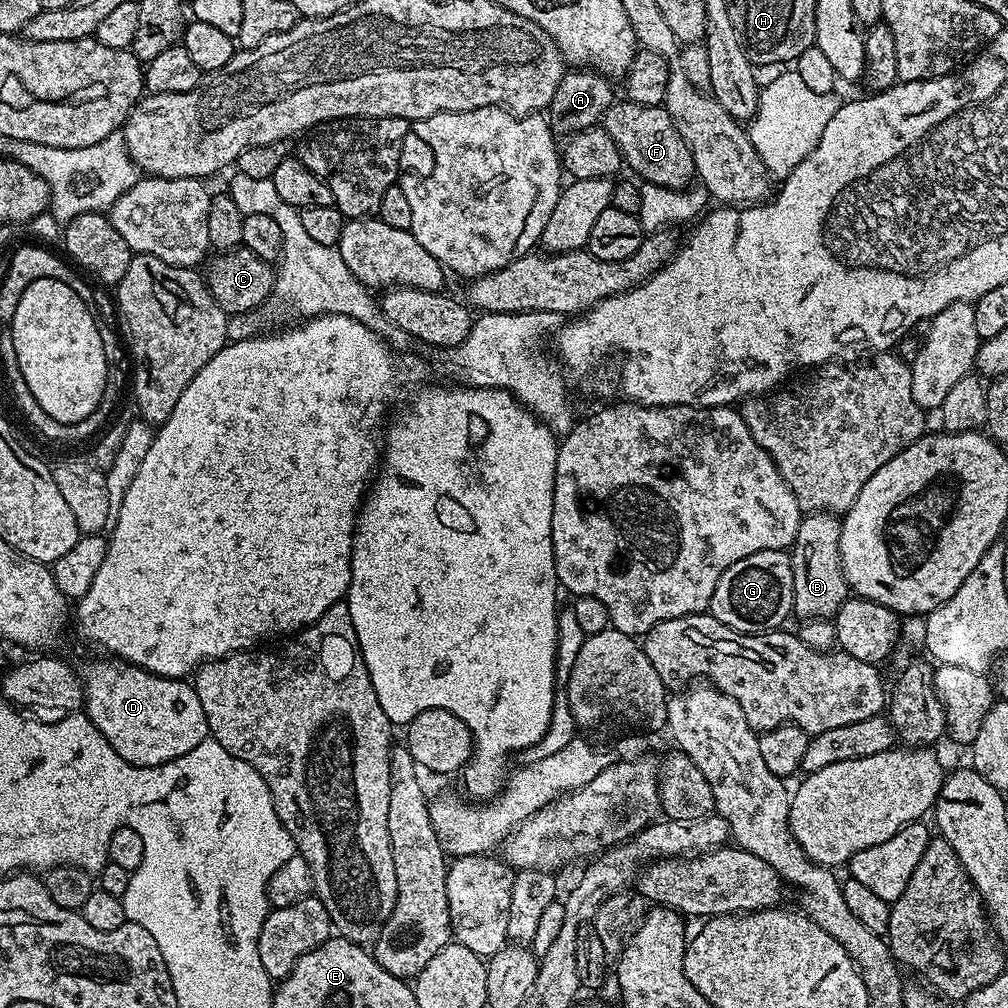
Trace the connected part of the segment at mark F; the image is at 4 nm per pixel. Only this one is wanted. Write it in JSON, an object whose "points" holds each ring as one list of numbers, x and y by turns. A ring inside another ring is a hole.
{"points":[[627,98,621,100,621,104,614,102,606,110,602,127,610,138,614,138,618,150,624,155,625,165,629,169,632,167,641,181,649,180,652,183,649,185,657,189,687,189,697,179,696,167,690,146,686,146,682,134,678,134,674,126,674,118,670,118,661,105,642,106]]}

